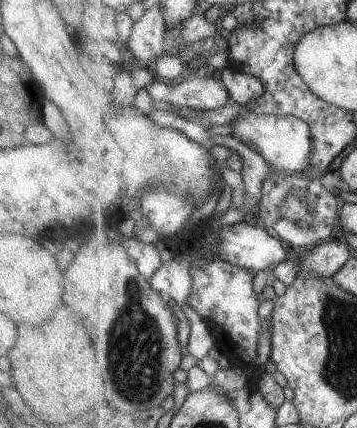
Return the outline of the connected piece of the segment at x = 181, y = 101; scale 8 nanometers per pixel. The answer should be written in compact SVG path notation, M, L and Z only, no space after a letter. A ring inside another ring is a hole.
M203 72L181 83L158 79L148 85L147 93L154 101L164 101L176 108L189 107L198 111L210 111L232 101L230 92L221 79L212 79Z

